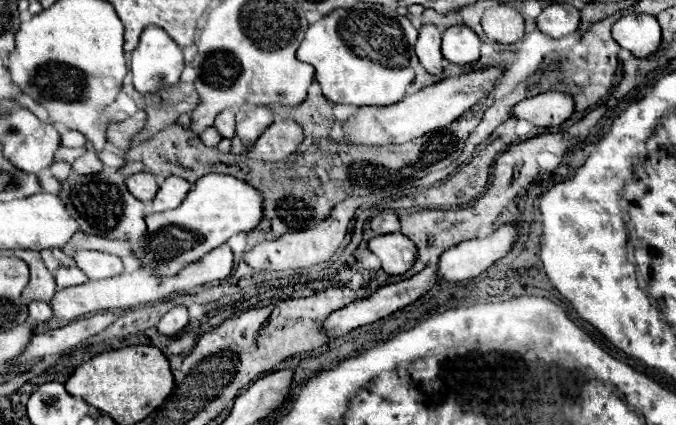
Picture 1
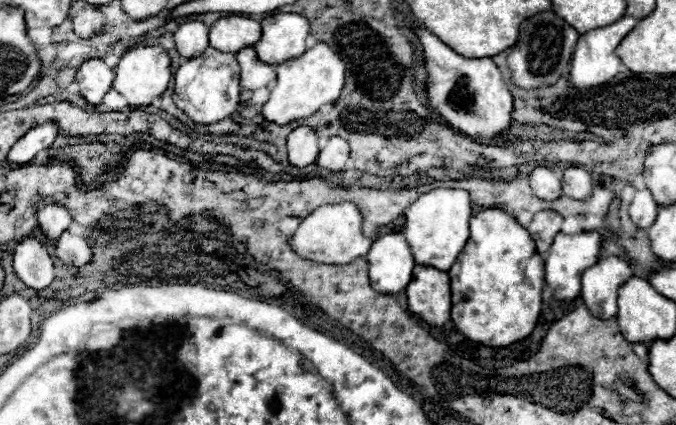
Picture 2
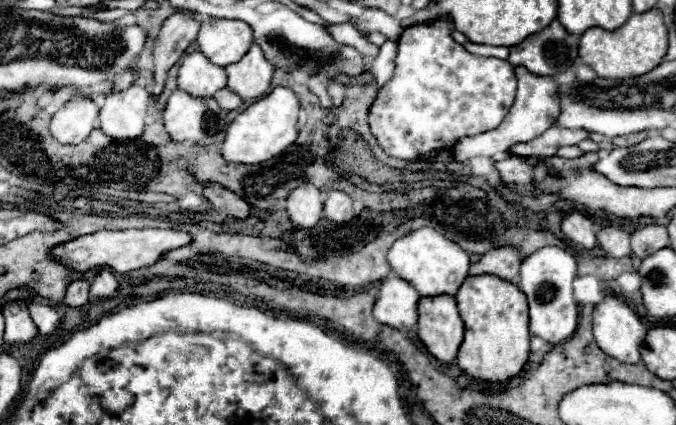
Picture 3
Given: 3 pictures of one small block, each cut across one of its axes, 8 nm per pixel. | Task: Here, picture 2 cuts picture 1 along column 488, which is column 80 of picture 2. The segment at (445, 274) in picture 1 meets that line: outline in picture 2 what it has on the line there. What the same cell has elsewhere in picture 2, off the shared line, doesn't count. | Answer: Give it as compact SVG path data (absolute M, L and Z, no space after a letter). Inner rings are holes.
M64 230L56 242L56 256L68 266L84 266L92 260L92 248L86 238Z

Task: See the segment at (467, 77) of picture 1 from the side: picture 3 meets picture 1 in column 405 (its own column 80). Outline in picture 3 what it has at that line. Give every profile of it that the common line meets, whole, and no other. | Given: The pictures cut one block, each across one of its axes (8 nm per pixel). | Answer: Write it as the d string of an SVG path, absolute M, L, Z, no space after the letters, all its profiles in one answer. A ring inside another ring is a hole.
M90 98L66 102L50 120L50 134L60 144L80 144L98 128L98 106Z

